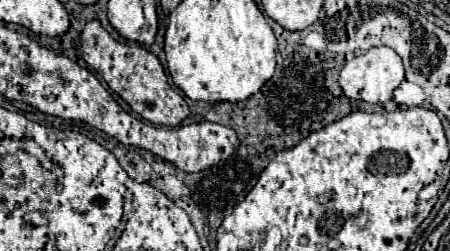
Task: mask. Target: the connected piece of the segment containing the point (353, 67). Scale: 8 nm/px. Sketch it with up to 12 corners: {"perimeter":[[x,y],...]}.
{"perimeter":[[371,47],[339,75],[349,99],[383,105],[405,79],[391,47]]}

